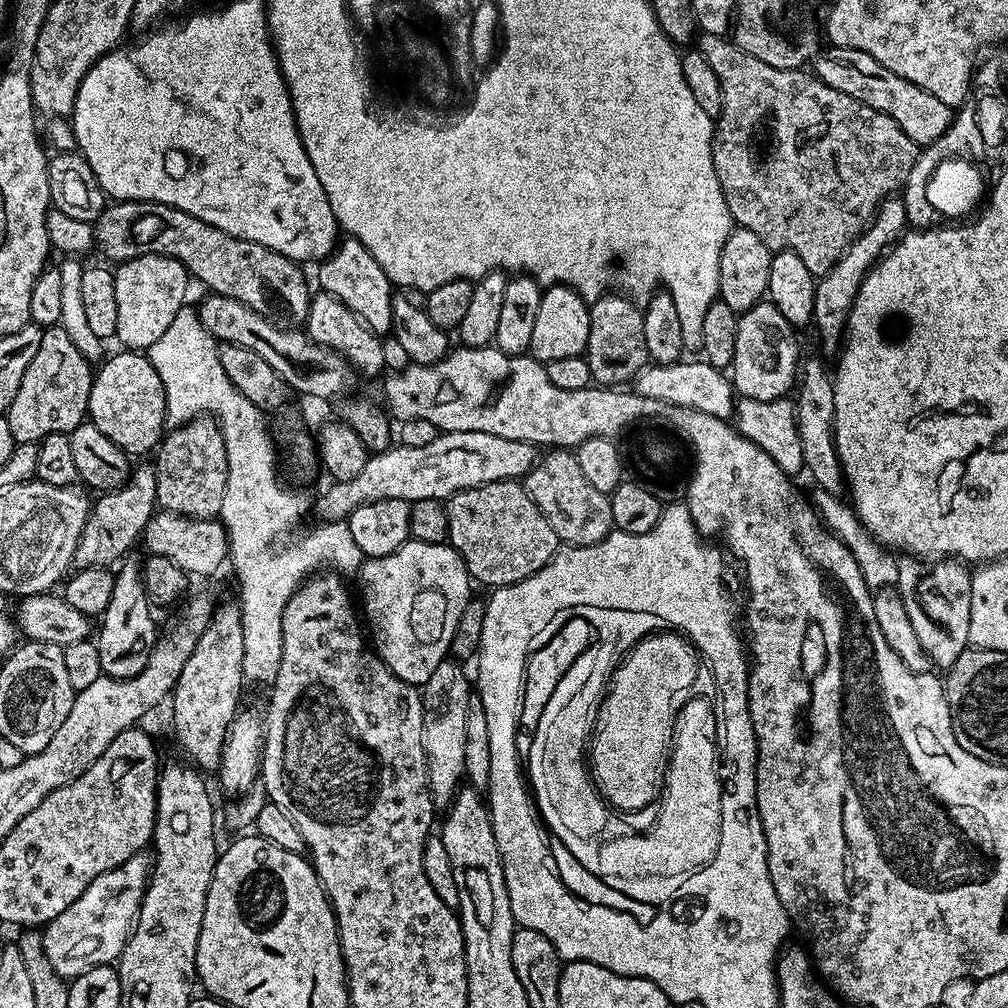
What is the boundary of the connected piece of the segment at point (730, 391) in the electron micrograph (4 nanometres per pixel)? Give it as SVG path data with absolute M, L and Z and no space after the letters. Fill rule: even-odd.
M680 360L674 364L648 364L632 382L633 389L646 398L654 398L665 405L680 405L683 408L694 409L696 412L711 414L720 420L729 421L735 415L736 391L731 379L719 368L712 367L705 360L686 362Z

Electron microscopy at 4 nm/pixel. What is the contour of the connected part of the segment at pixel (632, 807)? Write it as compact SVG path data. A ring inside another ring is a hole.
M664 630L644 638L632 653L629 651L619 661L613 671L590 737L590 775L596 790L612 808L624 814L639 813L644 810L639 808L646 807L651 800L653 803L659 797L664 786L664 774L668 770L668 754L673 747L672 732L677 731L676 715L690 698L691 692L688 691L696 680L698 656L683 635Z

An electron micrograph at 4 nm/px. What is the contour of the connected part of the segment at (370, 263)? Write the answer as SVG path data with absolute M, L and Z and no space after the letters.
M344 238L337 243L333 253L326 260L319 261L316 280L319 291L338 298L342 306L349 308L375 336L384 338L392 331L392 279L374 262L374 254L366 250L357 240Z

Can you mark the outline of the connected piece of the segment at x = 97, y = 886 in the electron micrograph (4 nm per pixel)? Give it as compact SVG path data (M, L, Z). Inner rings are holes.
M147 855L131 856L122 866L98 874L58 918L54 918L43 929L44 953L50 958L50 966L65 978L86 974L86 970L103 964L119 961L132 929L136 926L136 915L140 913L144 891L150 875L150 860Z

